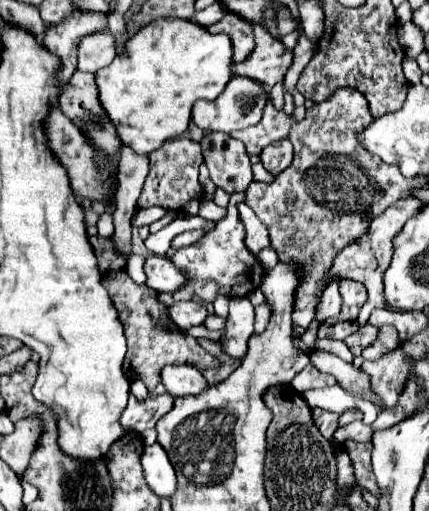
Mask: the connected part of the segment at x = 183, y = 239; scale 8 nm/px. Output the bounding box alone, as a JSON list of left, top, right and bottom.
[173,230,207,248]

